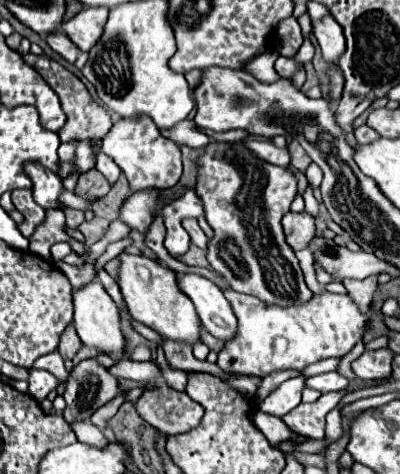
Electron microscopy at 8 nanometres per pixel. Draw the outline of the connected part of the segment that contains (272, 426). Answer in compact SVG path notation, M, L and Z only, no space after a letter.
M256 409L252 419L254 419L256 427L264 433L264 437L270 441L272 447L278 447L282 441L292 437L292 431L282 423L282 419L278 419L274 415L266 415L260 409Z

